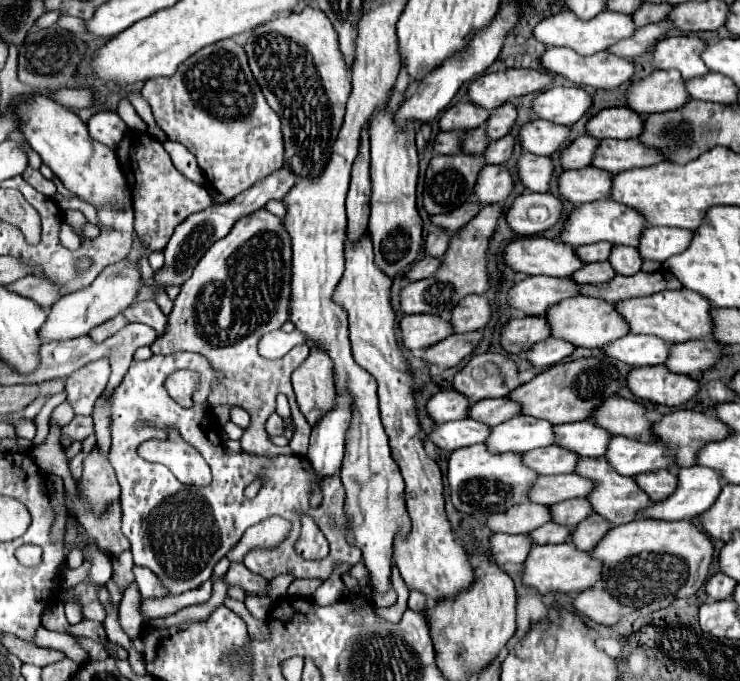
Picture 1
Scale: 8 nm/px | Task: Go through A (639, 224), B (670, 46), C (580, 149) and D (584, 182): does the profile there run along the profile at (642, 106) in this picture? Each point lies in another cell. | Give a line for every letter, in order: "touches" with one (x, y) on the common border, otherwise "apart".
A: apart
B: touches (673, 69)
C: apart
D: apart

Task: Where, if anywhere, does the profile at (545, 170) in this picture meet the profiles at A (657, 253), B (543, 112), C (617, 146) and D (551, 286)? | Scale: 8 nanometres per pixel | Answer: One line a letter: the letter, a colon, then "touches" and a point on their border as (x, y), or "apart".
A: apart
B: apart
C: apart
D: apart

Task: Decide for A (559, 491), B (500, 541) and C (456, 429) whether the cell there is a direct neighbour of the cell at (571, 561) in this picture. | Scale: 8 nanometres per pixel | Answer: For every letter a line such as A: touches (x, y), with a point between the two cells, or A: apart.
A: apart
B: touches (527, 555)
C: apart

